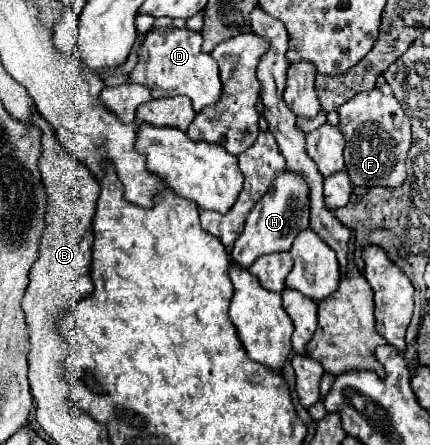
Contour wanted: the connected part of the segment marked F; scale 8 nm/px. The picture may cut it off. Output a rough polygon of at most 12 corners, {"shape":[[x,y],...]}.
{"shape":[[394,96],[338,110],[356,186],[406,182],[410,120]]}

